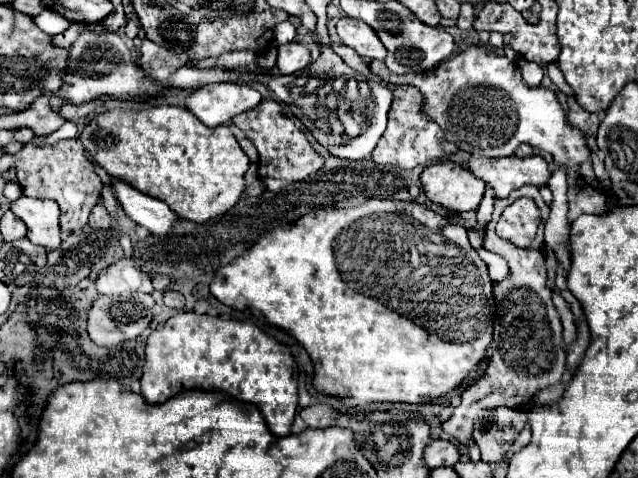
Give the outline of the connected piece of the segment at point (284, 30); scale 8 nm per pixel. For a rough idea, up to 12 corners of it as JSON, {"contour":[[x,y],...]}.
{"contour":[[289,20],[275,26],[275,44],[295,40],[295,26]]}

